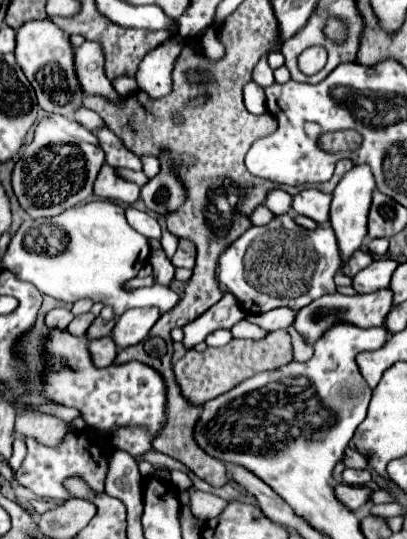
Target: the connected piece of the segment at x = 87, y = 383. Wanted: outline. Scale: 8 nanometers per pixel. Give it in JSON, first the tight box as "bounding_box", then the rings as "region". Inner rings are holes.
{"bounding_box":[46,330,166,458],"region":[[[66,330],[50,332],[46,344],[46,396],[56,404],[78,408],[88,426],[108,434],[114,448],[140,458],[152,448],[152,436],[164,426],[166,388],[162,376],[142,362],[96,368],[88,356],[88,342],[86,336],[78,338]]]}

